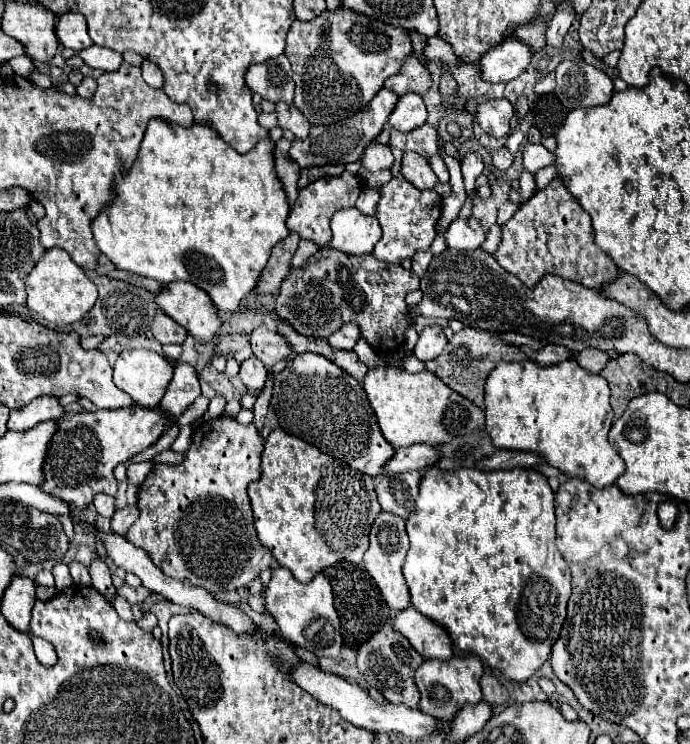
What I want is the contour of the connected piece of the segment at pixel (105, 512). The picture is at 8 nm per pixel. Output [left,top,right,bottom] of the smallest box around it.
[94,495,116,519]

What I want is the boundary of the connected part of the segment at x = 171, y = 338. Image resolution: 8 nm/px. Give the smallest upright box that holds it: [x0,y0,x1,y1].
[152,311,188,345]

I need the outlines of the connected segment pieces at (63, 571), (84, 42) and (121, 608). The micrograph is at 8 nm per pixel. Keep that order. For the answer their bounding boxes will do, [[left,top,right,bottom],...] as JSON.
[[54,563,72,591],[56,13,94,51],[114,593,132,621]]

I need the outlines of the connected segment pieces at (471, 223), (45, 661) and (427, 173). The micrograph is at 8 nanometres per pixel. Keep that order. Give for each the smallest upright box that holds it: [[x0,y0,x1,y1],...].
[[446,219,486,249],[32,635,57,667],[400,153,438,191]]

